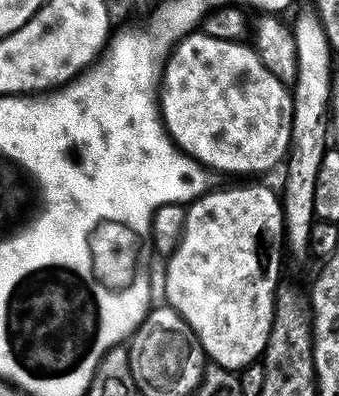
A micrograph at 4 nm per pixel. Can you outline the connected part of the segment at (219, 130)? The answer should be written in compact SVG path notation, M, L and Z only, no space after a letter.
M202 33L188 35L178 47L172 50L163 72L161 80L161 110L163 113L163 122L167 125L167 131L170 133L175 144L181 148L186 155L192 155L198 163L212 172L232 171L235 175L247 175L250 171L255 171L259 167L259 147L271 147L271 159L275 163L282 164L286 160L291 149L291 126L295 120L295 96L292 88L283 83L269 71L261 61L258 51L254 46L240 41L217 41L217 37L209 37Z

